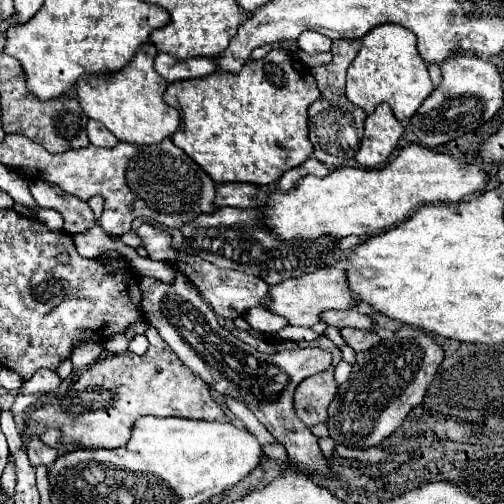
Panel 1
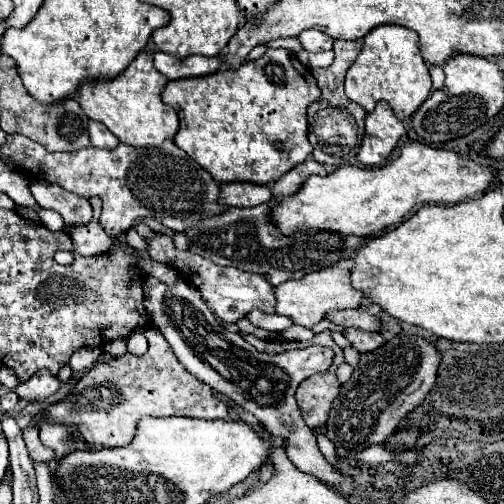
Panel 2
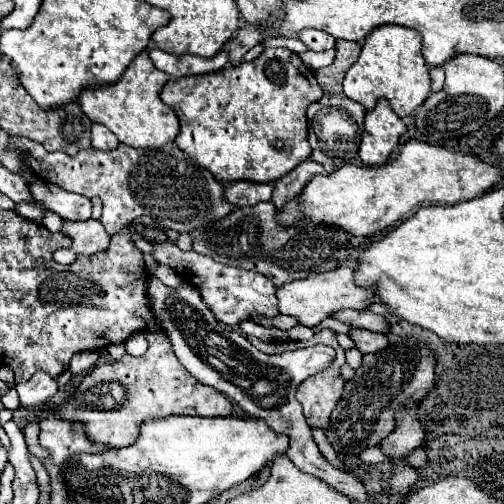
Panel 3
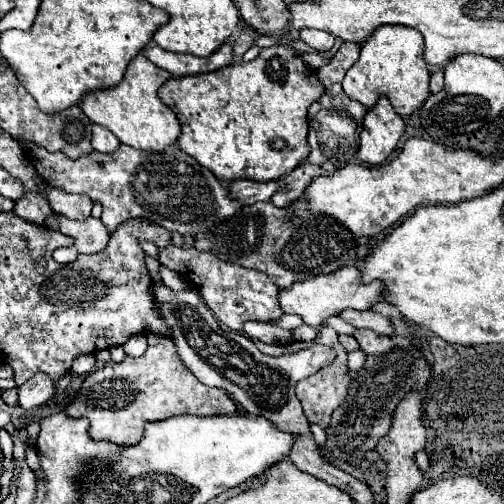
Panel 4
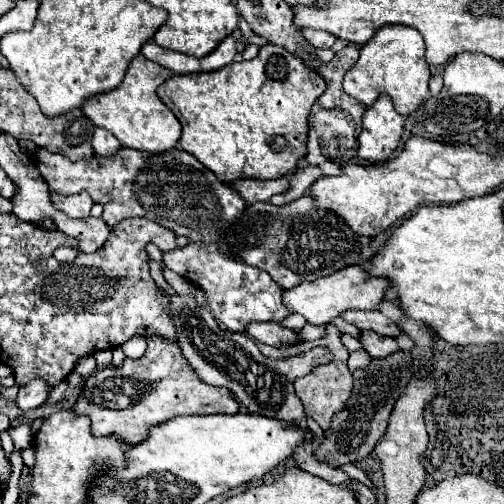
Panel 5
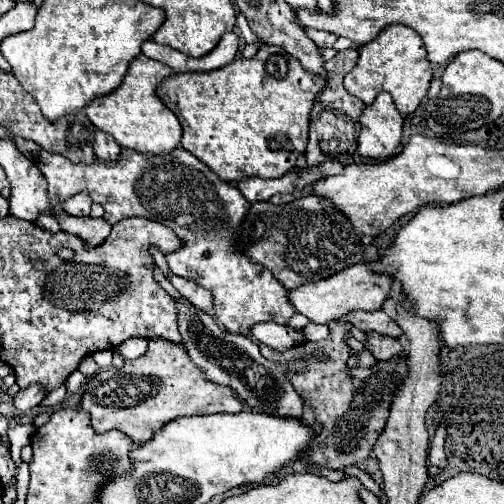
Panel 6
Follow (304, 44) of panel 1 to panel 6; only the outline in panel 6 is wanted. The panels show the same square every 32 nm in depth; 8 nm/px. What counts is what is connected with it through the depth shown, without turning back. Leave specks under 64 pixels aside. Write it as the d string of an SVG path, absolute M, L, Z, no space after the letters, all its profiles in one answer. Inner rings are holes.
M306 28L304 30L308 34L310 40L314 40L314 44L318 48L330 48L334 42L336 42L336 34L330 34L330 32L320 32L320 30L312 30L312 28Z

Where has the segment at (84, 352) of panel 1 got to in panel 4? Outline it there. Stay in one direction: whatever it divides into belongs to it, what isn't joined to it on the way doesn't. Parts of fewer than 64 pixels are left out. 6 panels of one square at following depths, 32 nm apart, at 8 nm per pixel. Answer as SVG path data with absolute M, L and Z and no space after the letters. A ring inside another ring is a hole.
M78 356L76 360L74 360L74 364L72 364L72 368L70 368L70 372L72 374L84 374L84 372L90 372L90 370L94 370L94 364L92 364L92 360L94 360L94 356Z

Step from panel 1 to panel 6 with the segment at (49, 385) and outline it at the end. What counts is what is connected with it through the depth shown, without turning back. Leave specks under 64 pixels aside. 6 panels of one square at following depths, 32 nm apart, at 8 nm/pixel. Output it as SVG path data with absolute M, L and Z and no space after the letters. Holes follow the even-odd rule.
M34 384L32 388L22 388L22 390L16 394L14 406L16 406L18 410L30 410L30 408L34 408L34 406L40 406L44 398L46 398L44 388L40 388L38 384Z

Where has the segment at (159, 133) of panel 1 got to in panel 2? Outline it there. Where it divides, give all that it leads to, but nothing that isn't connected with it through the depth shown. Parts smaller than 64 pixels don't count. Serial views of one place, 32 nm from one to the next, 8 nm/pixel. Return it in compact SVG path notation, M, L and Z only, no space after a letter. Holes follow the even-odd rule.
M148 42L148 46L140 50L130 66L116 78L86 80L78 88L78 102L84 108L84 114L90 120L102 122L120 142L136 148L160 146L164 140L172 138L178 132L178 112L172 110L172 106L166 106L160 98L168 80L152 66L154 52L154 44Z

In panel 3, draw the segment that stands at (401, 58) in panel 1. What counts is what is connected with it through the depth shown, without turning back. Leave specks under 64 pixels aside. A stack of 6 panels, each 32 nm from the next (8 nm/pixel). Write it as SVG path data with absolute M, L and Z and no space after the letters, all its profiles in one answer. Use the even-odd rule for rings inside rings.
M392 24L374 28L366 36L358 60L346 72L344 94L366 110L372 110L380 98L386 98L400 118L410 116L430 94L430 74L422 58L420 34L412 28Z

